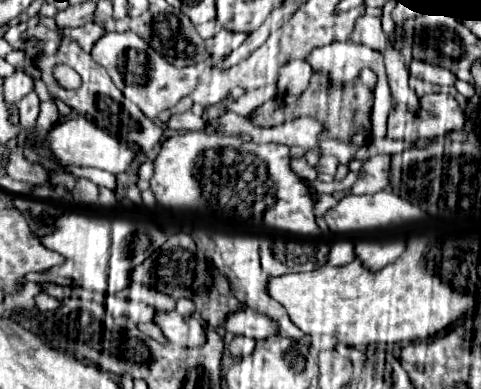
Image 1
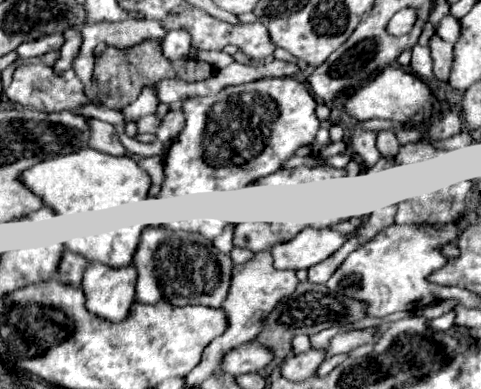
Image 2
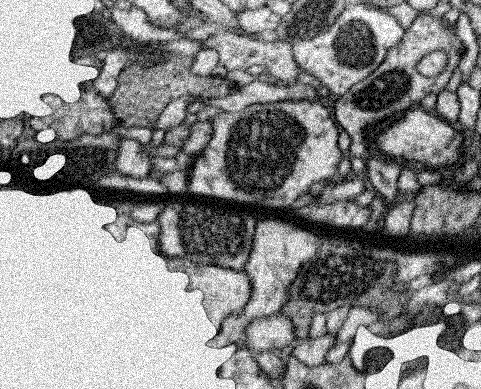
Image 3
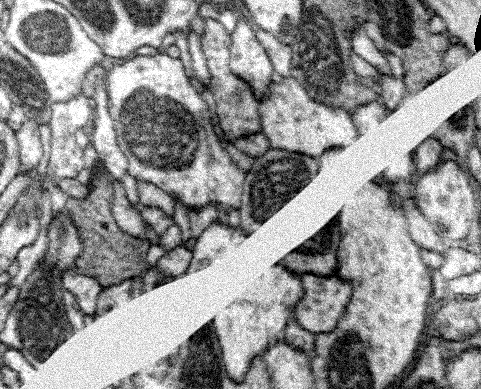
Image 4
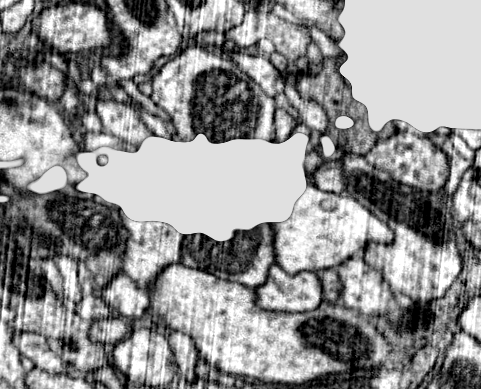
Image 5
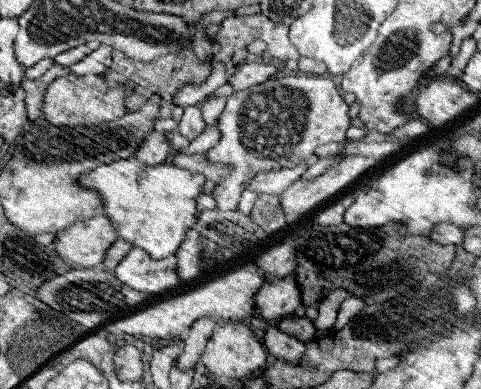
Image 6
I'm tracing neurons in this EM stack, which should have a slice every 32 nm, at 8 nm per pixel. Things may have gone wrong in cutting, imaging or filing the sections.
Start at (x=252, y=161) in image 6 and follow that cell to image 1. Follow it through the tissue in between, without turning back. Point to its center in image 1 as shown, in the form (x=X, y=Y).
(x=220, y=189)

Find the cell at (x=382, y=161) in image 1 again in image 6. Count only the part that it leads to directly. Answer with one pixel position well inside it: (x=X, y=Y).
(x=156, y=150)

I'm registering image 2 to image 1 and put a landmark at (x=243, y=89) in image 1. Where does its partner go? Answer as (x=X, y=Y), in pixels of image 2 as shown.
(x=225, y=48)

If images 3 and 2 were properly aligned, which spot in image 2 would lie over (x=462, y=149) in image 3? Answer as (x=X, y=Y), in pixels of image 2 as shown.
(x=439, y=107)

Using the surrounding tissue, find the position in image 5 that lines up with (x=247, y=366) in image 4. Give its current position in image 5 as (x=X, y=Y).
(x=379, y=247)

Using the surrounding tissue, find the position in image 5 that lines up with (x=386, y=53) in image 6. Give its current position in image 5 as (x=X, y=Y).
(x=147, y=0)

